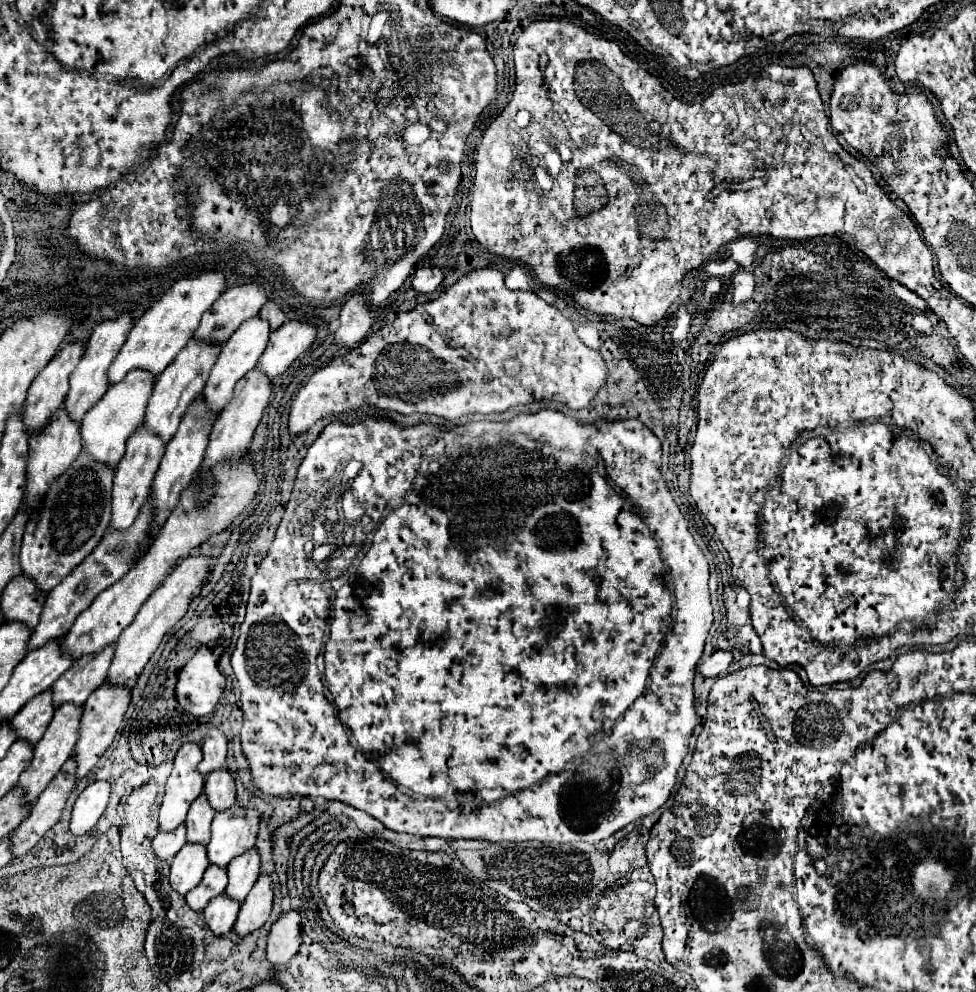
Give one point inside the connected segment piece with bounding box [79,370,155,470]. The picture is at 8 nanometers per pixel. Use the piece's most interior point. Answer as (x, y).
(106, 428)

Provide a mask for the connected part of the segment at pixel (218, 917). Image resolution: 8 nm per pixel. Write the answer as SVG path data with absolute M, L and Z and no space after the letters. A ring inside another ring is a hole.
M219 894L215 900L211 900L207 904L207 908L203 910L207 926L211 928L211 932L215 936L223 936L227 932L231 932L235 920L237 920L237 912L239 912L239 902L227 898L225 894Z

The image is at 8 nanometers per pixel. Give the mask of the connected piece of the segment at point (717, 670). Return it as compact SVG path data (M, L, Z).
M717 650L707 660L703 660L699 664L699 672L701 672L701 676L719 676L719 674L723 674L729 668L731 660L733 660L731 652Z

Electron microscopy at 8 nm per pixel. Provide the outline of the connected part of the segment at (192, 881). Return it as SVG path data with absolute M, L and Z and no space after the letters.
M185 844L171 862L169 874L171 888L181 896L187 896L187 892L201 882L201 876L207 866L209 866L207 850L199 844Z

